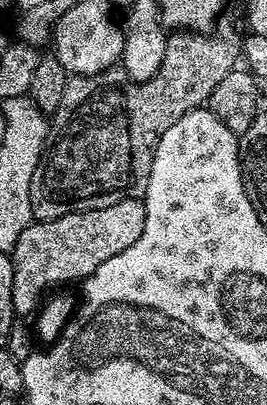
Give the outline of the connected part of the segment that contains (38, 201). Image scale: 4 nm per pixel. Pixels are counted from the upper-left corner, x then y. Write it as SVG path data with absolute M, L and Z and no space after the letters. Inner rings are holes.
M191 31L185 32L183 35L169 36L166 55L162 59L162 67L148 81L130 81L128 74L123 71L109 71L107 73L95 73L89 77L73 76L67 82L61 102L56 112L50 117L48 143L44 146L44 153L40 156L40 162L34 171L34 179L30 179L30 211L33 221L53 221L54 219L62 219L62 215L110 207L114 203L125 201L127 197L143 198L146 187L150 183L150 167L154 163L154 151L158 147L158 139L162 139L162 135L170 127L174 127L174 123L178 123L178 119L182 119L182 115L186 115L192 109L201 108L207 102L208 96L214 91L214 87L218 87L218 83L222 83L222 79L226 79L226 75L230 75L230 71L237 68L237 42L235 45L234 42L227 41L224 37L212 36Z

